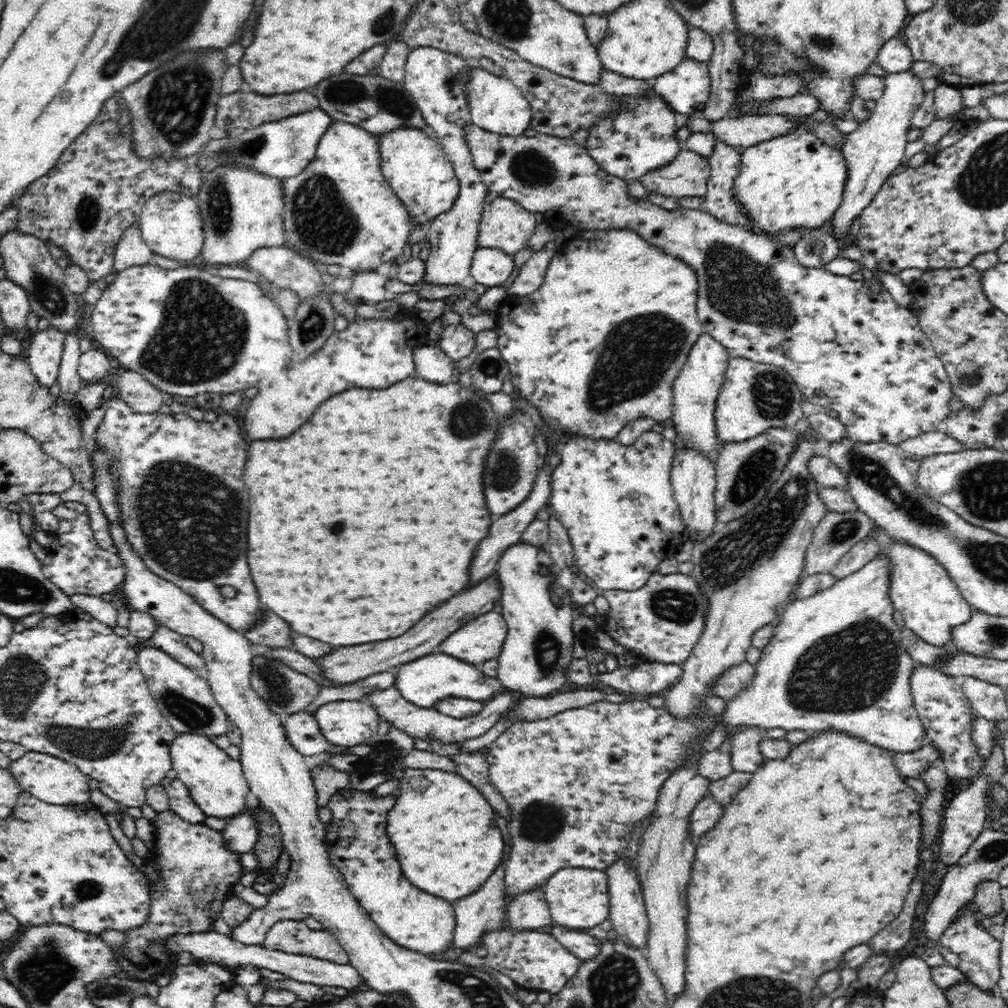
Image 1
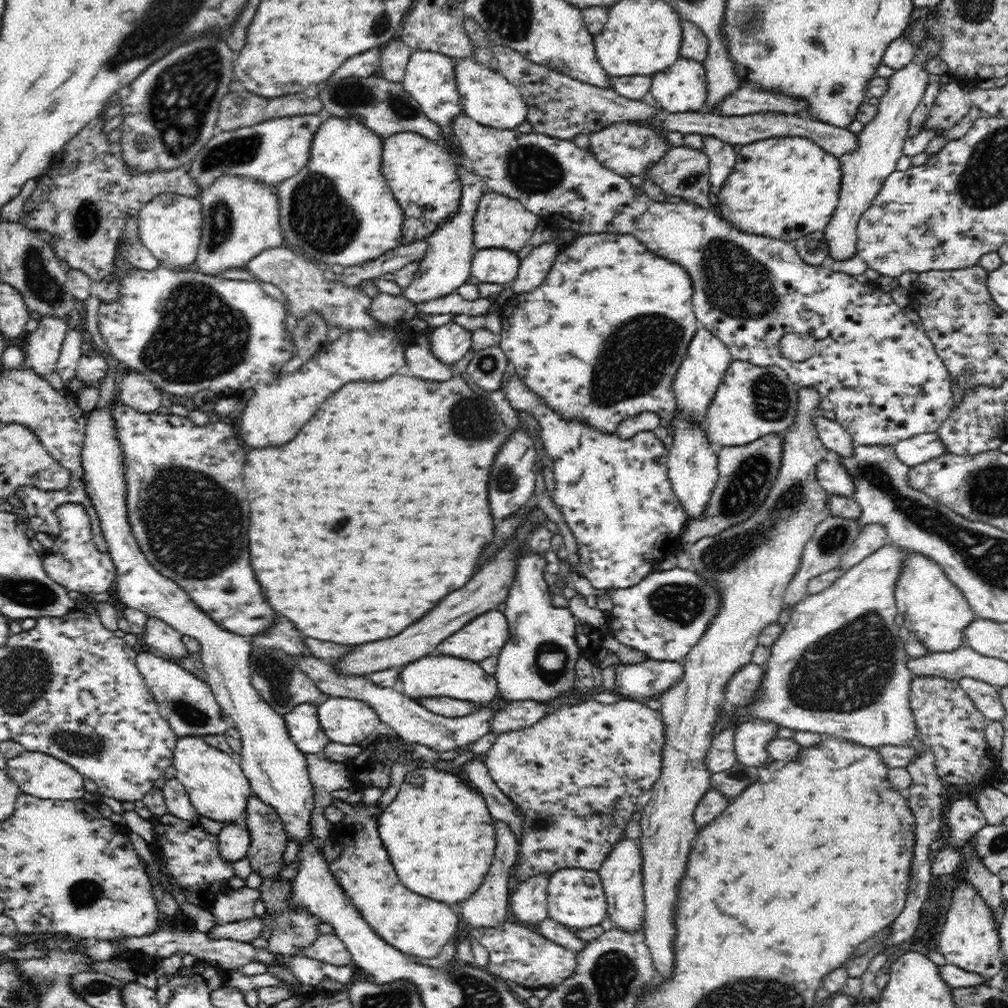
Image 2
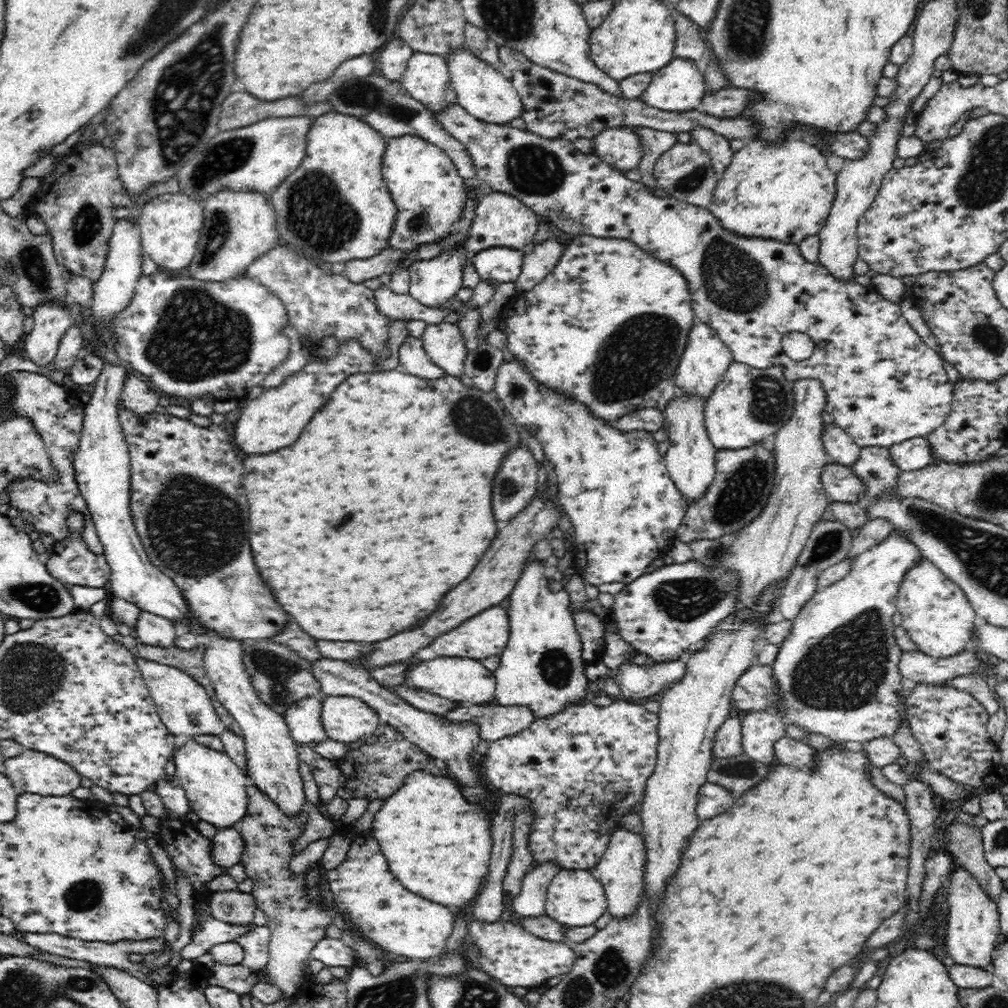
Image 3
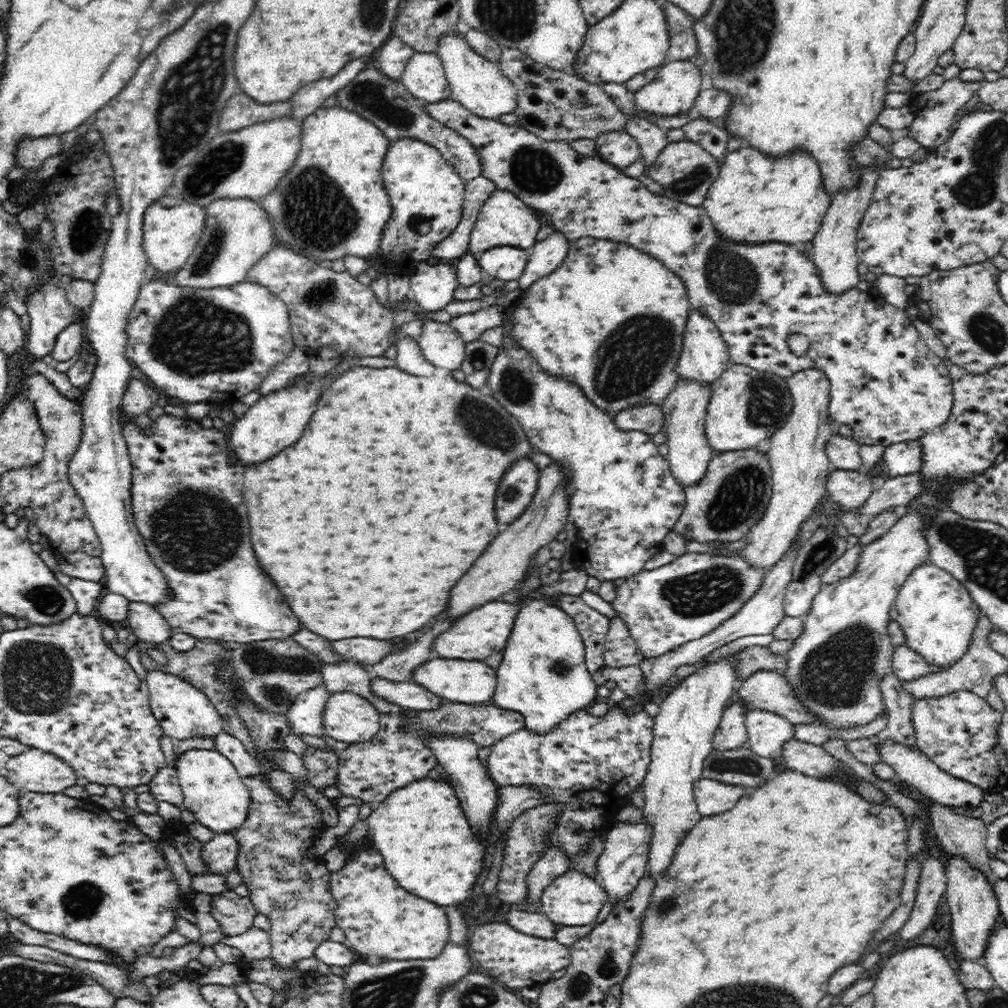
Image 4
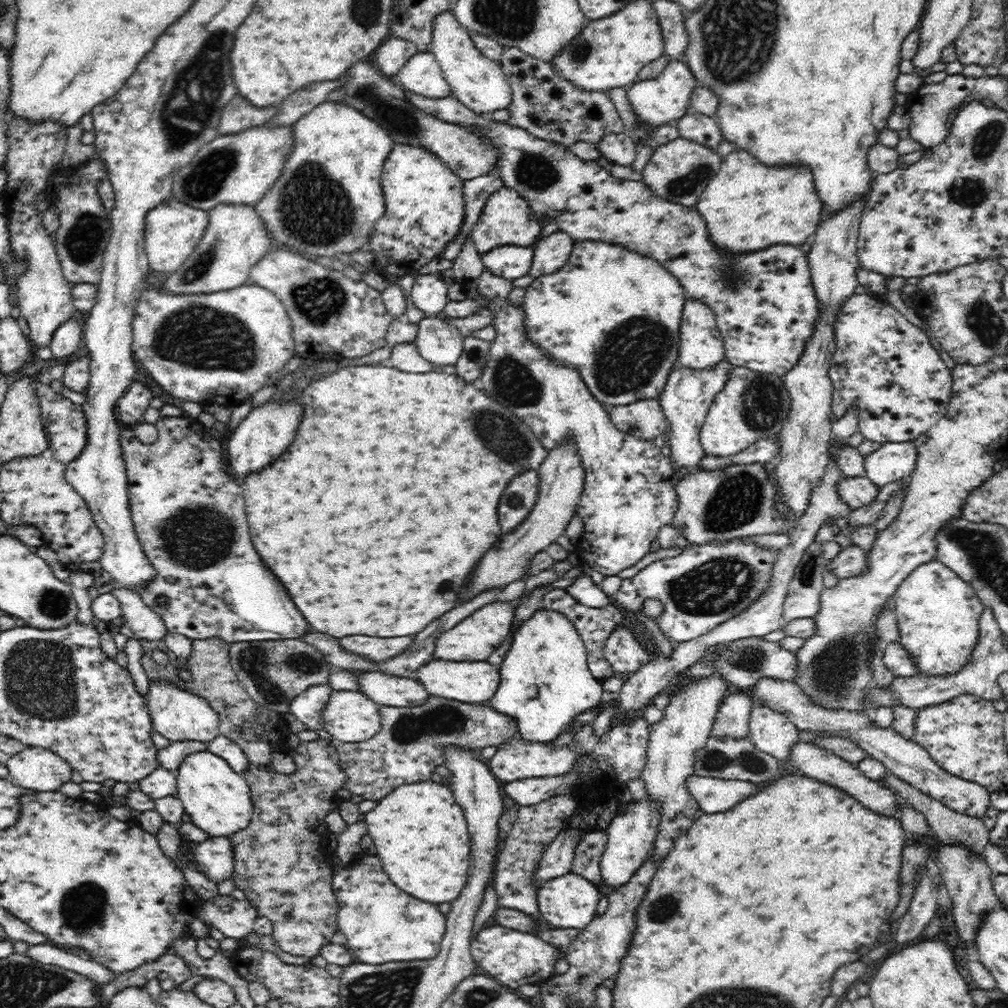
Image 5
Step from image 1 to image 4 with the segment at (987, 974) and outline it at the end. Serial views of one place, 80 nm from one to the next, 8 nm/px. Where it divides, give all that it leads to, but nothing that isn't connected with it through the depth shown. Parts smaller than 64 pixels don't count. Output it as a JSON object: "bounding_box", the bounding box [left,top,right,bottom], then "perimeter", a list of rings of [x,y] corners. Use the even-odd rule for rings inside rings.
{"bounding_box":[945,857,1001,961],"perimeter":[[[952,857],[946,864],[945,896],[952,915],[951,935],[956,956],[962,961],[975,961],[986,952],[989,936],[997,929],[1001,917],[995,892],[984,874],[968,865],[960,857]]]}

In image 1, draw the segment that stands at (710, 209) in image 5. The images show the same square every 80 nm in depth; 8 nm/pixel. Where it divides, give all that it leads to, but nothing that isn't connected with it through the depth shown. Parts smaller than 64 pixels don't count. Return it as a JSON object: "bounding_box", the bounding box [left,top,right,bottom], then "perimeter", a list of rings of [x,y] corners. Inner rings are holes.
{"bounding_box":[734,123,848,233],"perimeter":[[[805,123],[796,124],[794,130],[765,140],[754,146],[746,147],[742,153],[742,170],[734,182],[734,195],[747,210],[749,218],[764,231],[778,233],[788,229],[818,229],[822,227],[842,204],[846,180],[848,180],[848,164],[840,148],[822,142]]]}

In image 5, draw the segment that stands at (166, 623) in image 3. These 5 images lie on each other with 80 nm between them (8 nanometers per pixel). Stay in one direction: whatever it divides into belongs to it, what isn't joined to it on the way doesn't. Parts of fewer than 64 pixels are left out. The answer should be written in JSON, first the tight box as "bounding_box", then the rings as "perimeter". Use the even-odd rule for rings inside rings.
{"bounding_box":[113,589,169,641],"perimeter":[[[114,589],[113,593],[120,601],[121,621],[130,627],[138,640],[164,641],[164,635],[169,632],[166,623],[145,603],[143,597],[124,589]]]}

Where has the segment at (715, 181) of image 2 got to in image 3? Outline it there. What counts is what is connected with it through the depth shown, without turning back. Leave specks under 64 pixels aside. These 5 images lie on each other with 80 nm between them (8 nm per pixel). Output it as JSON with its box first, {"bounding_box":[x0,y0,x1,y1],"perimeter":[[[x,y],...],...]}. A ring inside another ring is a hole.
{"bounding_box":[691,127,735,179],"perimeter":[[[698,127],[691,134],[693,140],[710,155],[711,167],[718,179],[726,172],[726,168],[730,166],[732,158],[734,158],[735,152],[730,147],[730,141],[714,131],[708,130],[708,128]]]}

